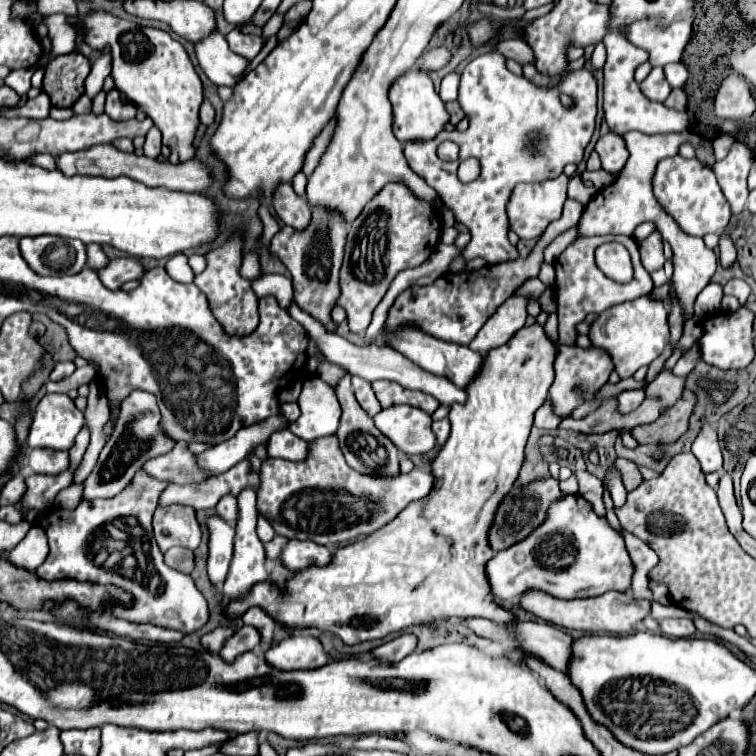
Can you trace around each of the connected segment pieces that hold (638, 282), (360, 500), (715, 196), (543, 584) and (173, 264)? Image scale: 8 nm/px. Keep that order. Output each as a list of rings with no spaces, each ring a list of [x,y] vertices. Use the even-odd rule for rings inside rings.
[[[594,236],[594,238],[578,238],[574,240],[556,260],[556,282],[552,286],[556,294],[556,304],[558,304],[558,342],[566,346],[576,346],[576,326],[584,322],[588,314],[600,314],[608,310],[610,306],[622,304],[626,300],[634,300],[642,294],[648,294],[654,288],[654,282],[650,274],[644,270],[638,254],[638,242],[632,236]],[[604,242],[620,242],[628,248],[634,264],[634,278],[628,284],[618,284],[610,278],[606,278],[598,268],[594,268],[594,250],[596,246]]]
[[[332,434],[308,442],[308,456],[302,462],[284,458],[264,460],[260,470],[258,514],[262,514],[272,524],[278,536],[334,546],[338,542],[352,542],[376,532],[394,520],[410,502],[426,498],[430,490],[430,470],[414,468],[410,474],[400,474],[396,478],[374,478],[354,472],[344,460],[344,454],[338,446],[338,436]],[[342,490],[348,492],[354,502],[342,504],[338,500],[338,492]],[[366,514],[370,514],[370,518],[364,520]]]
[[[682,156],[664,158],[656,166],[652,186],[658,202],[680,224],[680,228],[686,234],[704,237],[706,234],[721,235],[726,230],[730,221],[730,206],[716,182],[714,172],[702,166],[696,158],[692,160],[686,160]]]
[[[580,494],[564,496],[558,502],[550,504],[550,510],[546,512],[546,522],[542,526],[534,528],[522,542],[516,542],[514,546],[498,552],[486,566],[486,574],[492,586],[494,598],[500,600],[518,600],[518,594],[524,594],[526,590],[542,590],[544,594],[550,594],[554,598],[572,600],[572,598],[588,598],[588,596],[600,596],[608,590],[626,592],[632,586],[634,576],[634,564],[626,550],[624,538],[614,530],[604,516],[598,516],[594,512],[594,506]]]
[[[174,254],[174,256],[166,262],[166,272],[168,272],[176,282],[182,282],[182,284],[194,282],[194,272],[190,270],[188,258],[186,258],[184,254]]]

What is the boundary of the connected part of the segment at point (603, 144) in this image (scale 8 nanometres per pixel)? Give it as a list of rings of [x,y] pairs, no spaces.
[[[606,134],[596,142],[596,152],[602,160],[602,168],[606,172],[620,172],[626,164],[628,158],[628,150],[626,150],[626,142],[622,142],[622,136],[616,134]]]

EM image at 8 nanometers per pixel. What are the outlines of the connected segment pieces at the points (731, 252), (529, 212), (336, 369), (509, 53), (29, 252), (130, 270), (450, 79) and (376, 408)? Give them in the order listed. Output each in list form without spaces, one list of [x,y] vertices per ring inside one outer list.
[[[722,236],[718,248],[720,248],[720,264],[724,268],[730,268],[736,262],[736,248],[734,248],[732,240],[728,236]]]
[[[562,174],[554,180],[544,180],[538,184],[518,184],[510,196],[508,202],[508,218],[510,218],[510,228],[518,234],[518,238],[540,238],[546,226],[560,218],[562,206],[566,202],[566,184],[568,178]]]
[[[324,362],[316,374],[318,374],[326,384],[330,384],[332,388],[336,388],[338,382],[346,376],[346,372],[344,372],[340,366],[334,366],[334,364],[328,364],[328,362]]]
[[[510,38],[510,40],[500,40],[496,44],[498,52],[502,52],[506,58],[512,58],[516,60],[518,64],[526,64],[526,62],[532,62],[532,50],[530,46],[524,42],[524,40],[518,40],[518,38]]]
[[[20,238],[20,252],[28,266],[42,276],[78,274],[86,266],[86,246],[70,238]]]
[[[134,256],[112,258],[110,266],[98,270],[102,284],[110,290],[118,290],[124,282],[130,282],[130,280],[142,280],[144,274],[146,274],[144,264]]]
[[[452,72],[452,74],[448,74],[444,80],[440,80],[440,84],[434,87],[436,90],[440,89],[440,98],[444,100],[444,102],[450,102],[450,100],[456,100],[458,98],[458,88],[460,88],[460,74],[456,74],[456,72]]]
[[[352,376],[352,386],[354,386],[354,394],[356,394],[356,400],[358,404],[370,414],[378,414],[382,408],[380,408],[380,402],[376,400],[374,396],[374,390],[372,390],[372,384],[366,382],[364,378],[358,378],[358,376]]]

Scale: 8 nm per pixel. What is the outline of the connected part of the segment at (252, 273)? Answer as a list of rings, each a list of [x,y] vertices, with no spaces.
[[[256,252],[248,254],[248,256],[242,260],[240,274],[242,274],[242,278],[246,278],[246,280],[256,280],[256,278],[262,276],[262,270],[260,270],[260,266],[258,266],[258,256],[256,256]]]

